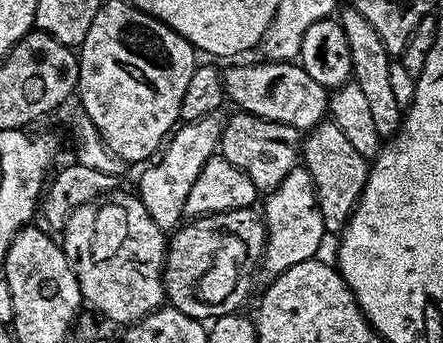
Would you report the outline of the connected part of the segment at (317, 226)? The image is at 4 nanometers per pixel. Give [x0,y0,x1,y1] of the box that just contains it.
[260,166,327,280]

